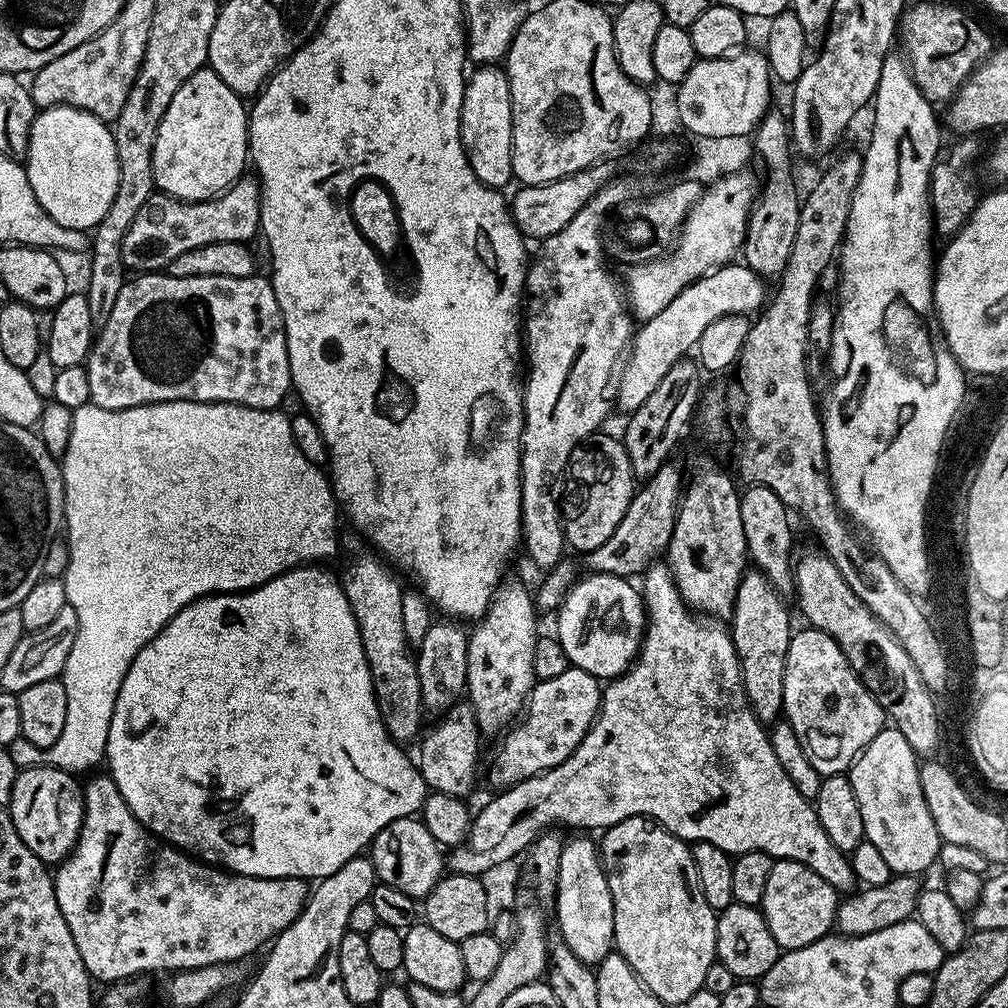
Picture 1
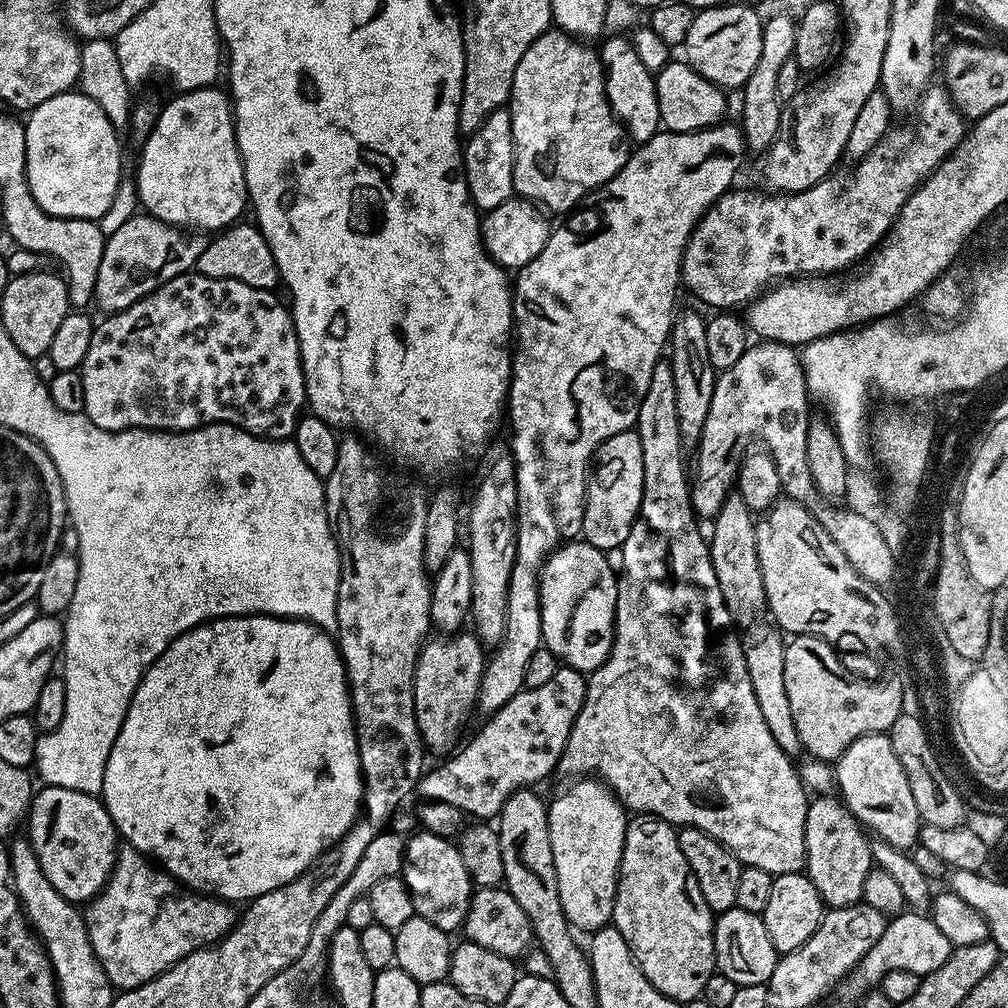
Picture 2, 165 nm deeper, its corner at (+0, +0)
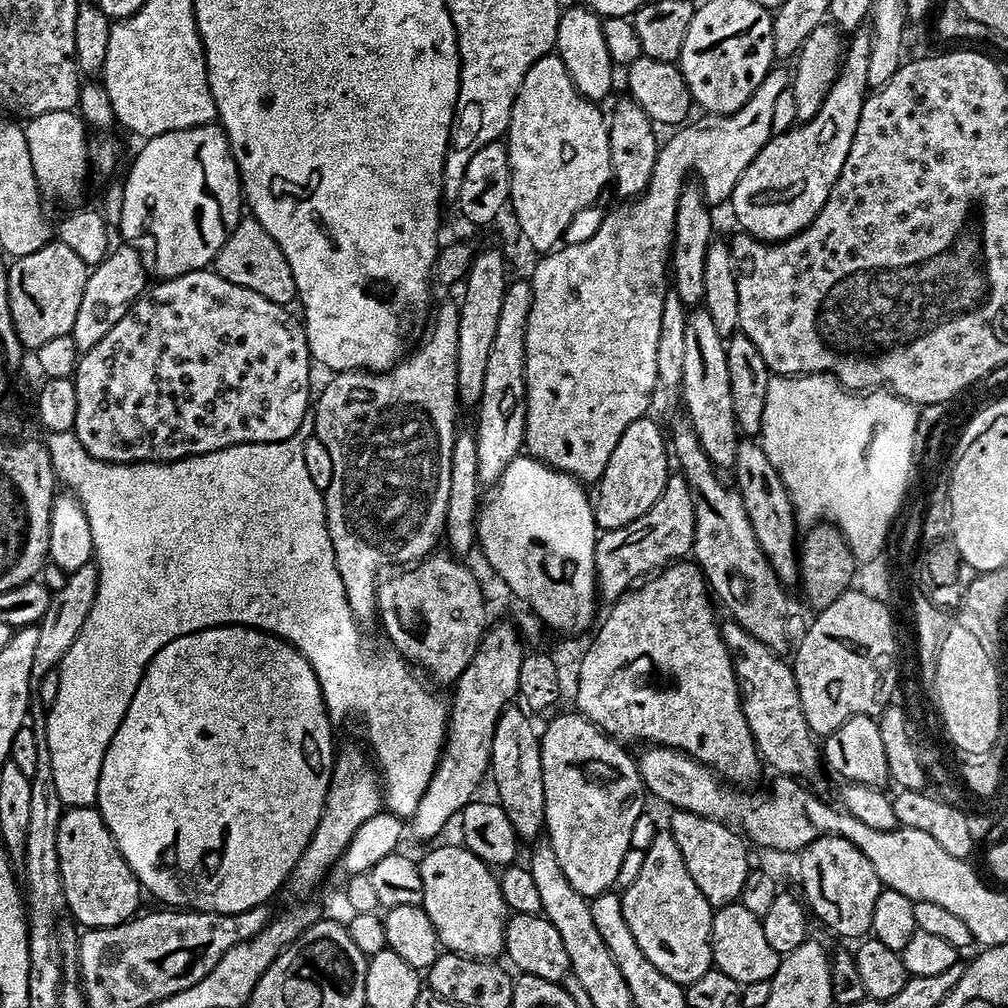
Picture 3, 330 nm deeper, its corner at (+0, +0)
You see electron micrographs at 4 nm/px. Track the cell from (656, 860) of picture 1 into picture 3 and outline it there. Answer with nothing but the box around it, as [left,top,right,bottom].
[622,831,712,986]

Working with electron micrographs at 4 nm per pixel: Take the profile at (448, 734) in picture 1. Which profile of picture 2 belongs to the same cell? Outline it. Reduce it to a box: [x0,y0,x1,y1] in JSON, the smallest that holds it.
[414,631,486,754]

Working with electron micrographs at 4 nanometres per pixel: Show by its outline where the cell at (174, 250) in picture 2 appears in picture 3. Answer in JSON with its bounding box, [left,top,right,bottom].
[70,247,149,353]

